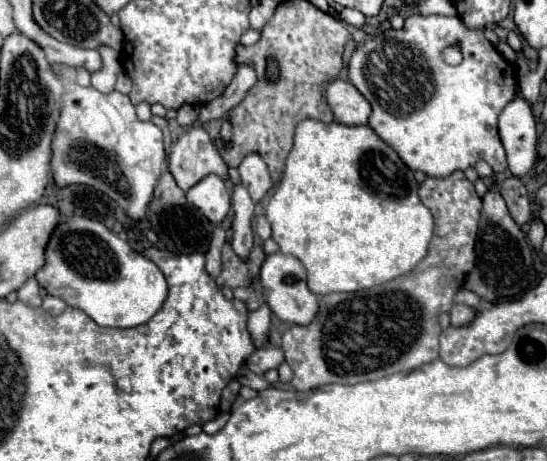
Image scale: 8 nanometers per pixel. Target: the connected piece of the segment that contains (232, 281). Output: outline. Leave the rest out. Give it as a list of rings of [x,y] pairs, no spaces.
[[[230,243],[224,245],[222,249],[222,273],[220,277],[216,277],[216,285],[222,287],[244,287],[250,285],[250,281],[254,281],[258,277],[260,265],[264,261],[264,251],[260,245],[256,245],[252,249],[252,257],[248,261],[240,261],[240,257],[236,257],[236,253],[232,251]]]

